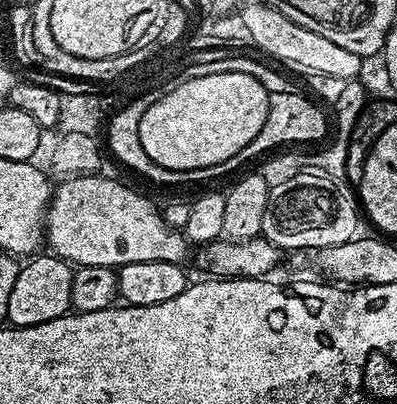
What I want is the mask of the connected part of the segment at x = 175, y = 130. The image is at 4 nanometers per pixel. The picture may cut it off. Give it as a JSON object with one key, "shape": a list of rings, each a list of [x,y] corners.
{"shape":[[[214,73],[207,77],[195,77],[194,79],[185,79],[181,81],[174,91],[166,90],[161,100],[151,105],[145,113],[142,120],[138,123],[139,141],[142,142],[143,149],[146,150],[147,157],[151,161],[157,162],[159,165],[166,167],[169,170],[187,170],[187,171],[202,171],[207,166],[217,166],[228,158],[239,153],[245,145],[254,140],[255,135],[263,129],[264,121],[267,119],[268,109],[271,102],[271,96],[265,92],[263,85],[259,85],[259,81],[255,81],[255,77],[247,77],[247,73]]]}

